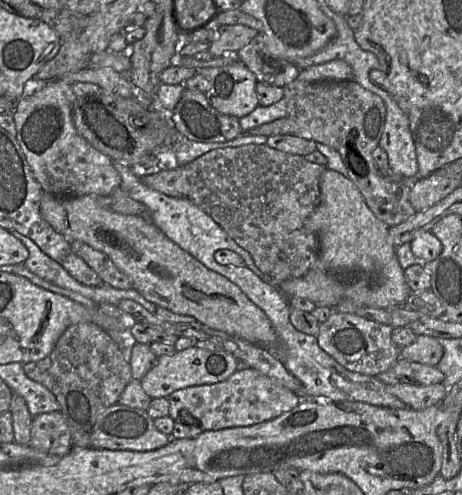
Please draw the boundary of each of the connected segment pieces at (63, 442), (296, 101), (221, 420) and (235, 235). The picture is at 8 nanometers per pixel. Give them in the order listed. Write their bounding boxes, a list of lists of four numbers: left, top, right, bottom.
[[30,411,72,455],[284,78,415,227],[167,367,303,431],[141,144,326,288]]

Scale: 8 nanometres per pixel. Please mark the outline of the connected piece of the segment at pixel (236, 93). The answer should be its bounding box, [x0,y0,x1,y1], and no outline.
[196,62,259,119]

